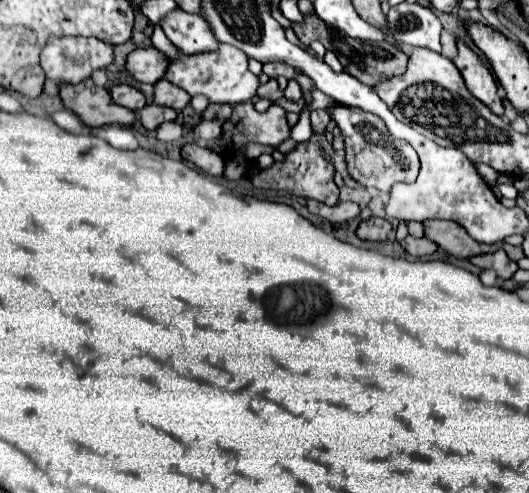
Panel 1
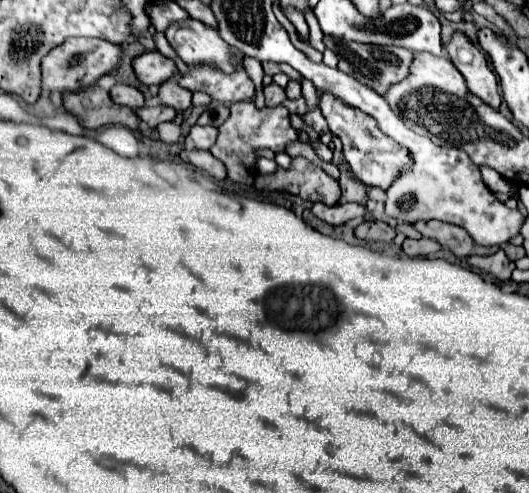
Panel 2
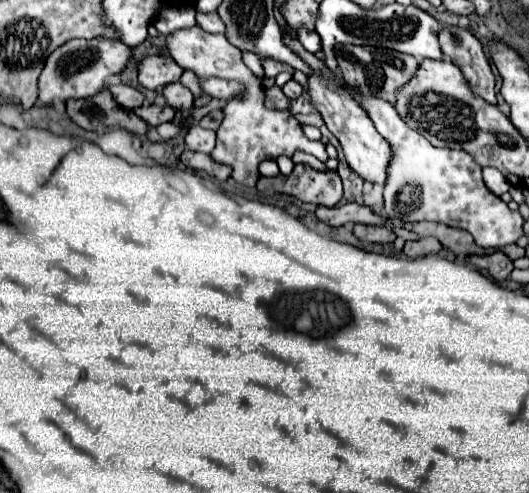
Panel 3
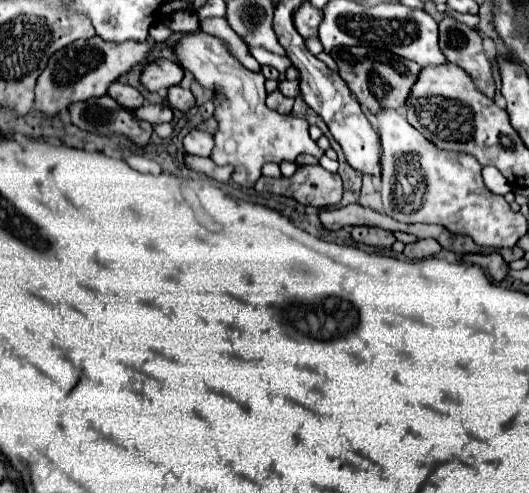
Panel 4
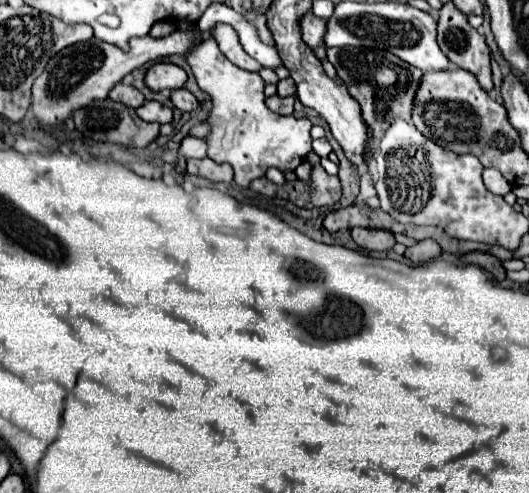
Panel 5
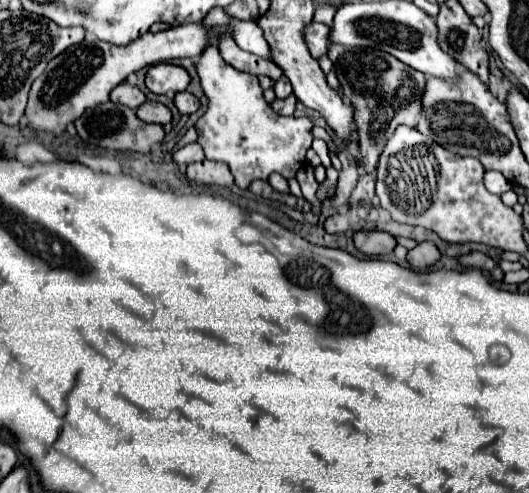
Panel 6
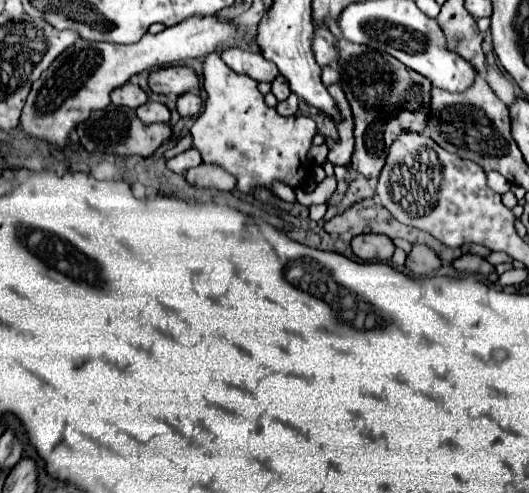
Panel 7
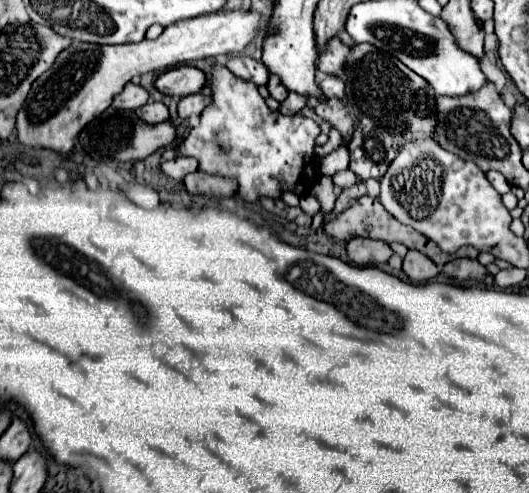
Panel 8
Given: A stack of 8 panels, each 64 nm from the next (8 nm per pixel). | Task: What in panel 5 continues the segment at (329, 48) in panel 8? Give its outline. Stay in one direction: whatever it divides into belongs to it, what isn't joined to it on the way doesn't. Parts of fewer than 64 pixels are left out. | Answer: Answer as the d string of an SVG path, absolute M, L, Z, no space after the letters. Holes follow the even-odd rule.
M306 12L300 18L300 32L302 32L302 40L310 46L316 48L322 44L322 36L324 36L324 18L314 16L312 12Z

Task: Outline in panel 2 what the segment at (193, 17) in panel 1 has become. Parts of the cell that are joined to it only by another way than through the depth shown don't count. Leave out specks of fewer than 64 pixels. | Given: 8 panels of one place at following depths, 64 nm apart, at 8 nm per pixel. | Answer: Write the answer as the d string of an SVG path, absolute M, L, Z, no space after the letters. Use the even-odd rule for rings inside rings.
M194 18L170 24L164 34L186 64L218 64L218 68L224 68L224 72L232 72L234 64L230 52L242 56L242 52L224 44L214 28Z

